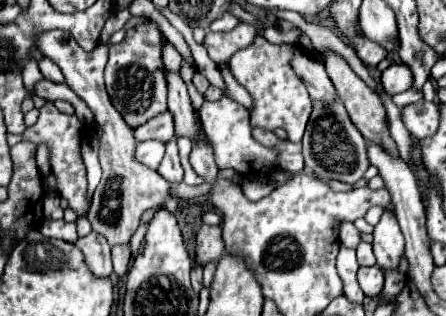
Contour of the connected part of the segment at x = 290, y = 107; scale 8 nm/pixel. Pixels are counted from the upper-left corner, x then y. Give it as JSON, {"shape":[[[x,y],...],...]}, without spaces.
{"shape":[[[256,36],[256,42],[252,46],[238,50],[232,56],[230,72],[236,82],[244,86],[252,96],[252,124],[266,130],[284,128],[288,132],[290,142],[300,142],[312,112],[312,104],[308,92],[304,90],[304,82],[300,82],[292,66],[288,66],[288,58],[292,58],[290,44],[270,44],[264,36]]]}

